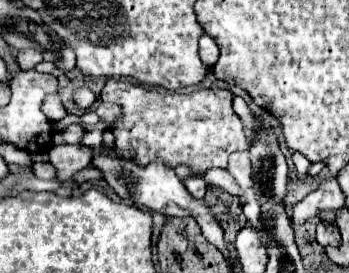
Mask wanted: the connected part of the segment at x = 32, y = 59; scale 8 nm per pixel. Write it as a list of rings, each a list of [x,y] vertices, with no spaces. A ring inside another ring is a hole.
[[[32,48],[32,50],[20,50],[20,52],[16,54],[16,62],[18,62],[18,66],[20,66],[22,70],[32,70],[38,62],[42,62],[42,56],[40,56],[40,52],[36,52],[34,48]]]

